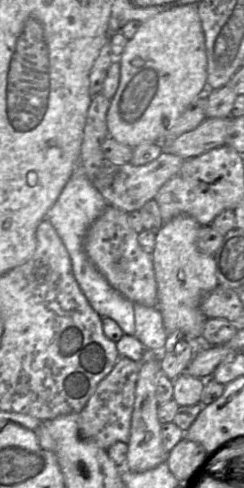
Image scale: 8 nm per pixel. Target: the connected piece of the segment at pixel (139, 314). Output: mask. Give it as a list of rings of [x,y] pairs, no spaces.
[[[134,303],[134,312],[134,336],[147,349],[154,352],[162,352],[167,338],[167,331],[159,309]]]

